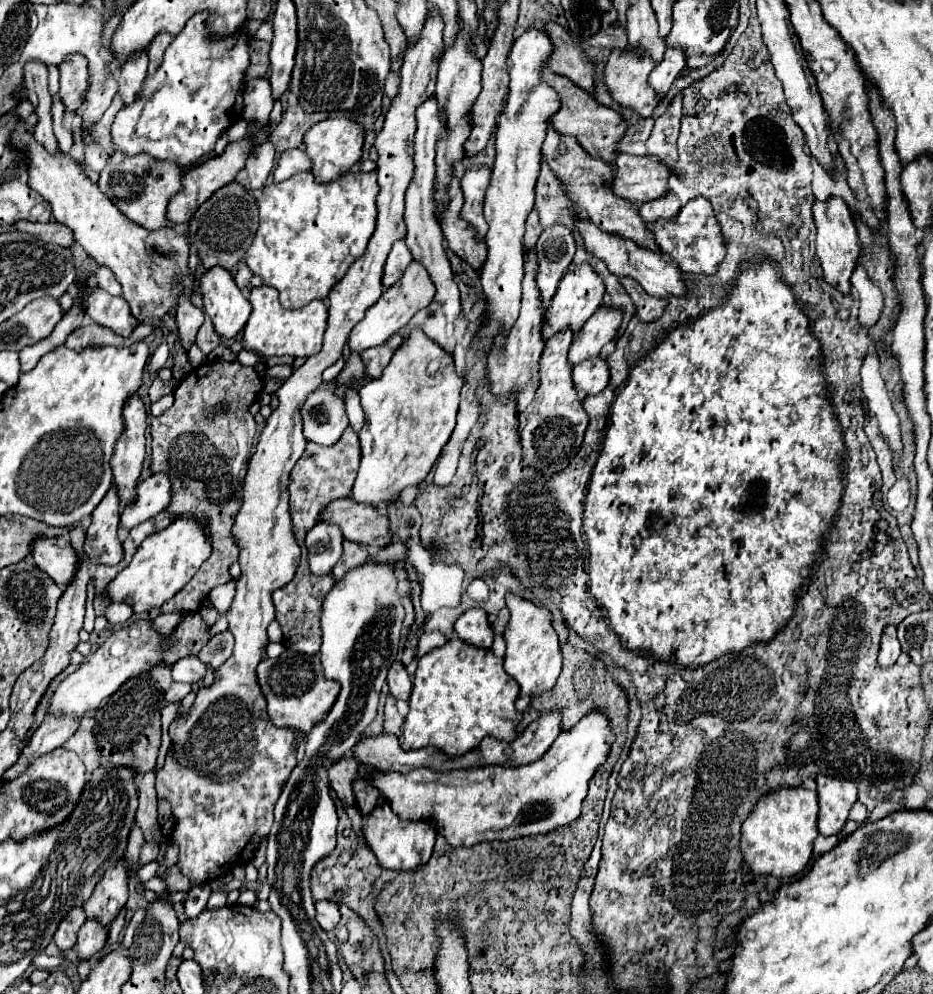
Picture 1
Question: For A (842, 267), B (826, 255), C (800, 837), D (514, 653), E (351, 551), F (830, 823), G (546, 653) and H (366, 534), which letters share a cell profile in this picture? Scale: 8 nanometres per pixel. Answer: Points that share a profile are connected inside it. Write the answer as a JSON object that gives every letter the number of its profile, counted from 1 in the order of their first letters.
{"A":1,"B":1,"C":2,"D":3,"E":4,"F":5,"G":3,"H":6}

